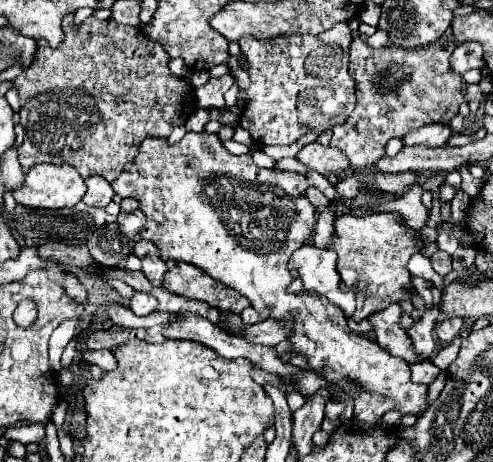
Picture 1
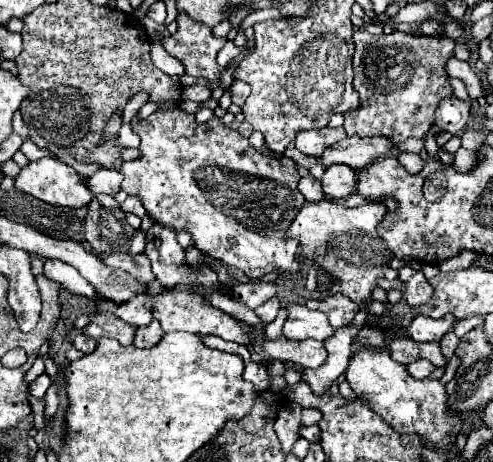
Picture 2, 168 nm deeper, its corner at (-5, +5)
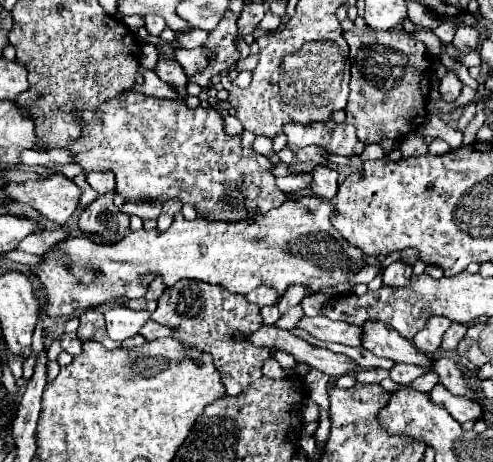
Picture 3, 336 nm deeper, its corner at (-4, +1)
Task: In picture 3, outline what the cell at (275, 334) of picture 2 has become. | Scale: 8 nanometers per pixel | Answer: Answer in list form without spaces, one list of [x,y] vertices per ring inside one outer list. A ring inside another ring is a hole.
[[[294,284],[292,288],[288,288],[288,292],[284,292],[284,294],[280,296],[280,300],[278,300],[278,308],[280,308],[280,312],[284,314],[288,308],[300,304],[302,298],[308,296],[308,294],[310,294],[308,288],[304,288],[304,286],[300,286],[300,284]]]

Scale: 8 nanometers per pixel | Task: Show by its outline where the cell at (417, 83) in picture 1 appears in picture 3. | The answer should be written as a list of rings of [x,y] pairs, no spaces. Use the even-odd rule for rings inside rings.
[[[352,28],[344,32],[350,46],[350,98],[346,108],[346,122],[358,132],[358,138],[366,144],[374,144],[380,136],[390,140],[402,140],[414,132],[420,122],[416,120],[416,106],[424,104],[430,92],[428,72],[432,62],[426,56],[426,46],[406,34],[370,32]]]

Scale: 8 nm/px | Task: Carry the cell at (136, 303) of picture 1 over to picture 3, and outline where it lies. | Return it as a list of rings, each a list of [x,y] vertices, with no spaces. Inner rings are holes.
[[[114,306],[108,308],[104,312],[104,322],[106,322],[106,330],[108,336],[112,340],[126,340],[138,334],[138,330],[144,326],[144,322],[148,320],[150,312],[148,310],[130,310],[128,306]]]

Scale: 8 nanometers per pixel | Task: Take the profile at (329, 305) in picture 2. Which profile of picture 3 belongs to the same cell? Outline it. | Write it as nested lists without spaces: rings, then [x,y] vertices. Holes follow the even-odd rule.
[[[366,322],[364,326],[364,348],[380,358],[390,358],[394,362],[414,364],[424,368],[424,372],[432,370],[434,358],[420,352],[410,340],[402,338],[390,324]]]

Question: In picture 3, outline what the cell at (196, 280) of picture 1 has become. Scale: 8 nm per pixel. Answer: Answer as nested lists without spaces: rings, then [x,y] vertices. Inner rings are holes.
[[[266,285],[260,286],[246,295],[248,302],[258,304],[258,306],[272,306],[278,302],[278,294],[274,288],[268,288]]]

